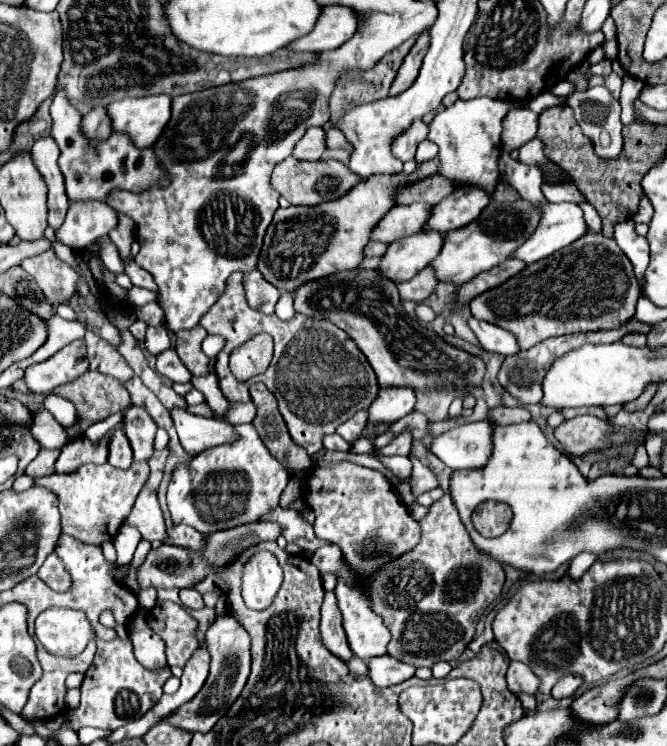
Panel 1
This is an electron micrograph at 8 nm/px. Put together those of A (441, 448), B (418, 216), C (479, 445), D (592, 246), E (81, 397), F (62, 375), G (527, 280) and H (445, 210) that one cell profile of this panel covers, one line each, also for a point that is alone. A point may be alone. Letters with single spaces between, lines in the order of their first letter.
A C
B
D G
E
F
H

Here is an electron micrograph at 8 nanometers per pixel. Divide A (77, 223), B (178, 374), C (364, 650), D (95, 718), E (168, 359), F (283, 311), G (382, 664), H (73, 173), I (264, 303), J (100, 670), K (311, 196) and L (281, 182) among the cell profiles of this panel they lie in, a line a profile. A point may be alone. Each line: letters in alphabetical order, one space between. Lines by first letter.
A
B E
C
D J
F
G
H
I
K L

